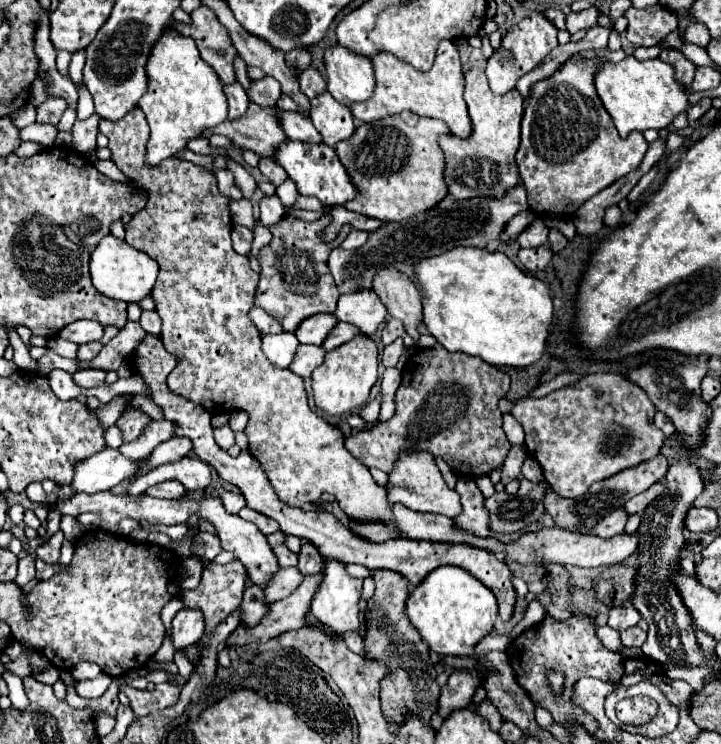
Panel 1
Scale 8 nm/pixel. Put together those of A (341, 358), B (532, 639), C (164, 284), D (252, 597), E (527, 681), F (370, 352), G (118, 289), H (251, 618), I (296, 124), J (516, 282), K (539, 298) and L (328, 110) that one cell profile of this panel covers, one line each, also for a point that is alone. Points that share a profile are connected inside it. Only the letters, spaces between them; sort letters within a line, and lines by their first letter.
A F
B E
C
D H
G
I
J K
L

